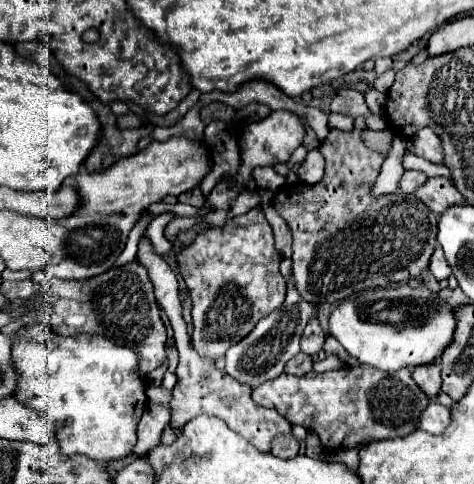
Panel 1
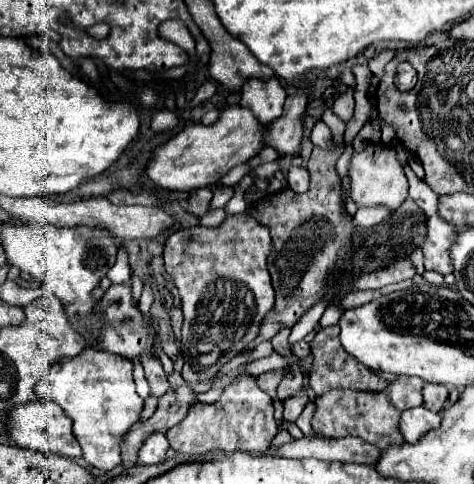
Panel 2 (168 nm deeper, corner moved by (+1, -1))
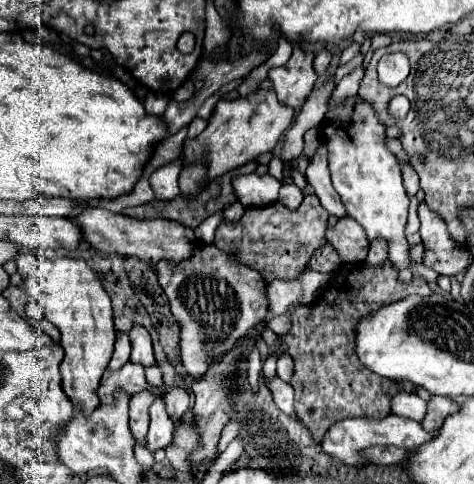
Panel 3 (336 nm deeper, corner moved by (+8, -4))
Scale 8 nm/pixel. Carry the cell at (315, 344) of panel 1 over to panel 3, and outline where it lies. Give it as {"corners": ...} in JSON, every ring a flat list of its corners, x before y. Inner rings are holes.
{"corners":[[288,353,280,355,278,357,278,377,284,381,290,381,292,373,294,373,294,361,288,357]]}

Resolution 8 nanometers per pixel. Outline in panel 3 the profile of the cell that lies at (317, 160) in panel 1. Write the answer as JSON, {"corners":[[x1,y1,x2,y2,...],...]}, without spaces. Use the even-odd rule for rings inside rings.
{"corners":[[284,183,282,189,280,189,278,201,284,203,288,209,296,209,302,203,302,197,304,197,302,191,294,183]]}

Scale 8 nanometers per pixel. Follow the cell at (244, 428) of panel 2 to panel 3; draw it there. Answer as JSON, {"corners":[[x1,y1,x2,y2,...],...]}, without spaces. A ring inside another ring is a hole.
{"corners":[[180,423,174,431,174,439,172,445,184,449,186,453,192,453,192,449,196,449,196,441,200,441,200,437,196,437,196,425,194,423]]}

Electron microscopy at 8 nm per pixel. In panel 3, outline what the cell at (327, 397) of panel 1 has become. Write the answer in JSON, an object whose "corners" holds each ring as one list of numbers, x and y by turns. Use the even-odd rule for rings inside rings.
{"corners":[[396,393,396,397,392,397,392,413,422,421,426,413,426,401,418,393]]}

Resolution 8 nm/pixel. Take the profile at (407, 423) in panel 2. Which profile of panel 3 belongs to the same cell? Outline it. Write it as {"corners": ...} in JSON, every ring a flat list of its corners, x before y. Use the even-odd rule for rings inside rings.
{"corners":[[388,415,382,421,370,421,370,419,344,419,344,421,336,421,324,435,322,439,322,447,328,455,340,459,344,465,352,465,352,467,360,467,364,465,364,459,360,457,360,451,372,445,396,445,396,447,416,447,420,443,426,443,430,439,430,435,422,429,422,425,418,421,406,419,406,417,398,417,398,415]]}

